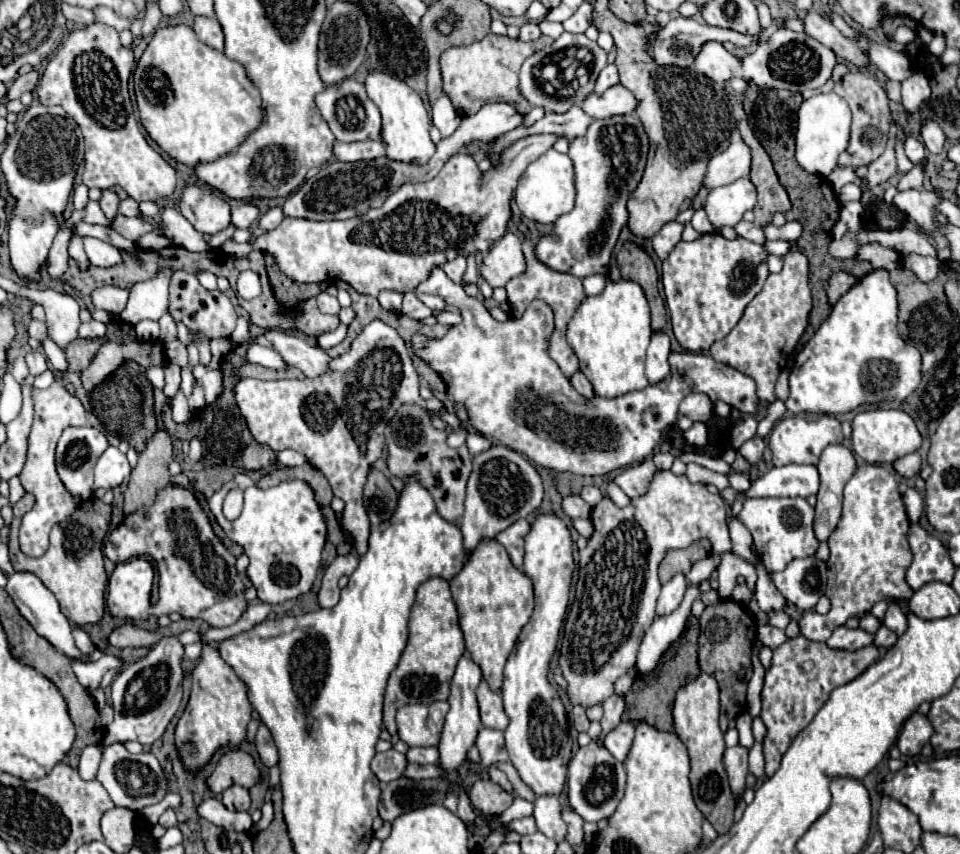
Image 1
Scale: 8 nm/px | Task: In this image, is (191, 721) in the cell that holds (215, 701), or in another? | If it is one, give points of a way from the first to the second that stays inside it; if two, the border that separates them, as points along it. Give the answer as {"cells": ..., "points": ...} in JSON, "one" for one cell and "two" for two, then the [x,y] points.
{"cells":"one","points":[[203,709]]}

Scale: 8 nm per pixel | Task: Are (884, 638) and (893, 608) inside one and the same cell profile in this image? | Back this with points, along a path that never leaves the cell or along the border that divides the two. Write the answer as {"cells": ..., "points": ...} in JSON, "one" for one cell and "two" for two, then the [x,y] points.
{"cells":"two","points":[[882,624],[886,626],[888,630],[892,630],[892,632],[895,632],[896,636],[899,637]]}

